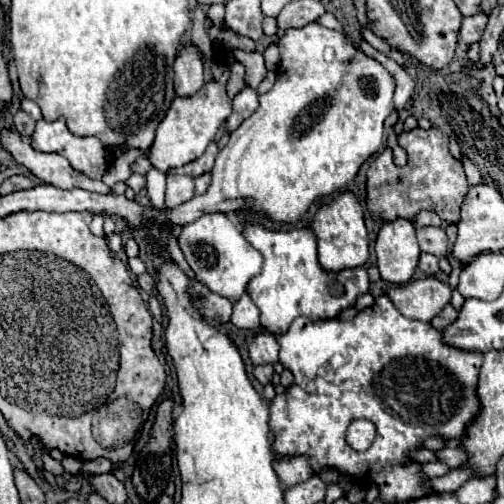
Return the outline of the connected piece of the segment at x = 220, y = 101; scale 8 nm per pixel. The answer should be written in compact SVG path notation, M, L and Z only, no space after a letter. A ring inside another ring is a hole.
M214 61L212 64L212 81L206 83L196 95L192 97L176 97L166 113L166 117L160 121L156 129L156 139L148 151L148 159L152 165L166 173L170 167L182 167L194 159L198 159L208 143L214 139L218 127L228 119L232 113L232 101L226 95L226 83L230 78L229 68Z

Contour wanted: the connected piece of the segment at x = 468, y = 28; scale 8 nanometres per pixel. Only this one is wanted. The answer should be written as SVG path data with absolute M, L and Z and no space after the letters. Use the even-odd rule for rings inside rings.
M476 13L476 15L468 15L462 19L462 27L460 27L460 41L464 41L466 45L478 41L484 33L488 17L484 13Z

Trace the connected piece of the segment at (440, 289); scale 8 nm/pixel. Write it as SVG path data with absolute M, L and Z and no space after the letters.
M424 277L418 281L390 287L386 295L404 317L430 321L442 311L446 303L450 303L452 289L434 277Z

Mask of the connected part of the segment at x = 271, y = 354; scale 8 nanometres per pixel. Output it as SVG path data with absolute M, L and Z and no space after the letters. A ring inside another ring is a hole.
M260 331L248 347L252 365L264 365L264 363L272 365L272 363L276 363L278 351L280 351L280 345L278 345L276 337L272 333L266 333L266 331Z

